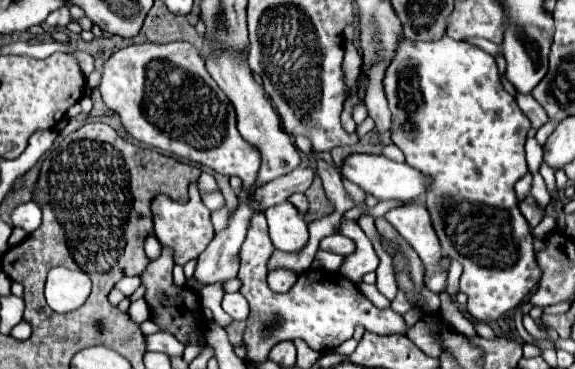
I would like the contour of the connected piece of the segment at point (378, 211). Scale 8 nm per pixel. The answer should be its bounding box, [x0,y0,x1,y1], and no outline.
[366,200,403,219]

